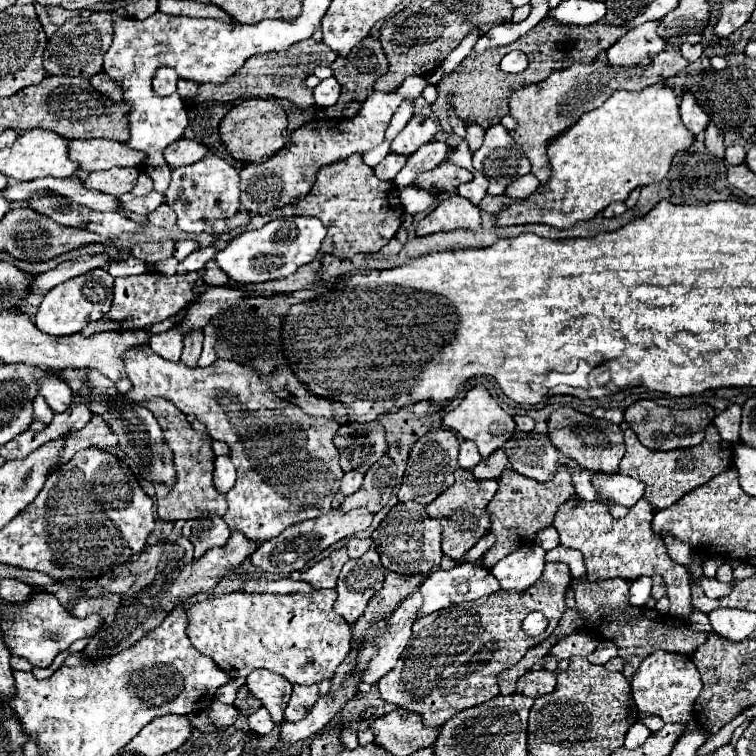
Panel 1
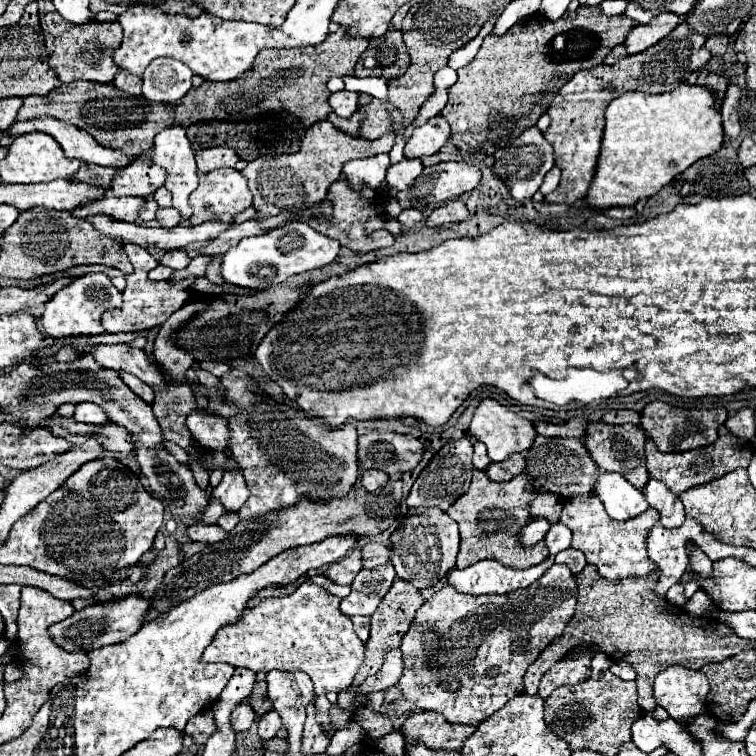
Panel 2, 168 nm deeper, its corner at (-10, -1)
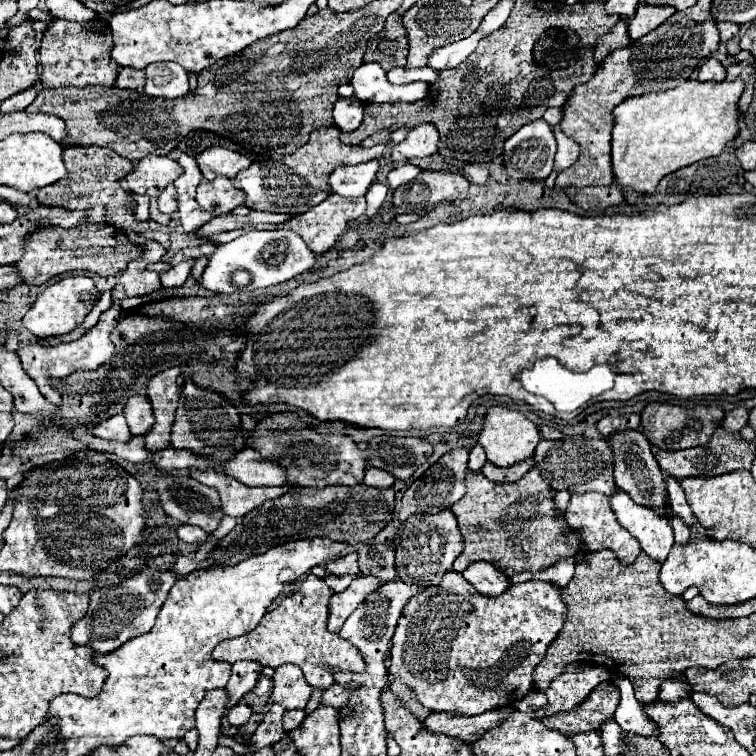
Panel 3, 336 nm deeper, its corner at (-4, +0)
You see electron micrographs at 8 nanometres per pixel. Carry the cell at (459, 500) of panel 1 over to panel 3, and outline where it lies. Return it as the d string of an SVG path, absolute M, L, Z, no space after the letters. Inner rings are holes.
M530 469L514 483L492 483L480 471L468 471L468 493L452 507L460 531L466 539L464 553L452 563L452 569L462 573L470 563L488 561L504 573L542 571L564 557L582 553L582 541L554 505L554 491L540 477L540 469Z

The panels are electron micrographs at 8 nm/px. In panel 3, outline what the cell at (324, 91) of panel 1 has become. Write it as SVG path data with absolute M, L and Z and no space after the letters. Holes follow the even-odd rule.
M352 97L352 99L338 99L334 105L334 125L340 131L354 131L362 123L362 103Z

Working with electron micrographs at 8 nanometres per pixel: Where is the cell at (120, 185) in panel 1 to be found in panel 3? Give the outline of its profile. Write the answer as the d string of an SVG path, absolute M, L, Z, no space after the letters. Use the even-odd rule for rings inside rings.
M146 155L134 165L134 171L120 181L120 187L132 193L158 197L162 189L166 189L174 183L176 177L180 177L182 171L184 169L170 157Z

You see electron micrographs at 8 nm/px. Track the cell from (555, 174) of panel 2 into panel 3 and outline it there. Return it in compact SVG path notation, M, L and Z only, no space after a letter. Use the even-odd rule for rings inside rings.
M560 125L554 127L554 135L556 135L556 141L558 141L558 151L556 151L556 161L554 161L554 169L558 171L564 171L568 169L572 163L576 163L576 159L580 157L580 145L566 137L560 129Z

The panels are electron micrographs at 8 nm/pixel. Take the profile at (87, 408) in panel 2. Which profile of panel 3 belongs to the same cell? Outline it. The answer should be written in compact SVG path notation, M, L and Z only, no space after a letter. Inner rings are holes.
M114 415L112 419L108 419L100 425L92 425L90 433L96 437L102 437L102 439L112 439L112 441L122 441L122 443L128 443L132 439L132 433L128 429L124 415Z

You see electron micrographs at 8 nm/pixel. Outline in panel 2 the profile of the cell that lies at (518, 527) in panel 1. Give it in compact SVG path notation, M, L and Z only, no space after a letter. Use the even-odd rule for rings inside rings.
M536 492L532 502L530 502L530 516L532 518L546 518L550 524L556 524L560 520L560 512L562 512L562 504L564 500L558 494L552 492Z

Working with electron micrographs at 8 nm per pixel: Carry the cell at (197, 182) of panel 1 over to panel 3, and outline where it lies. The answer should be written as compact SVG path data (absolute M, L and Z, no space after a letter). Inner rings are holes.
M216 177L214 181L204 181L198 187L196 201L204 211L220 215L242 205L244 193L240 193L240 189L236 189L228 177Z

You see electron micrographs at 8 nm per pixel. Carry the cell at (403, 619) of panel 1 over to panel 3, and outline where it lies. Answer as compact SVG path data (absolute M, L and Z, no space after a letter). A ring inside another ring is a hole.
M332 685L332 687L328 687L328 689L322 691L320 703L322 703L322 705L330 705L330 707L334 707L334 709L340 709L342 705L346 705L348 695L350 695L350 691L344 689L342 685Z

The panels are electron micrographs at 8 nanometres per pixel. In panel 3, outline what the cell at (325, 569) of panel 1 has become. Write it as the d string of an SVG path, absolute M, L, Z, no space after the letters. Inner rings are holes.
M348 553L346 557L328 561L326 563L326 569L332 575L352 575L352 577L358 577L360 575L360 569L358 569L356 559L358 559L358 553Z

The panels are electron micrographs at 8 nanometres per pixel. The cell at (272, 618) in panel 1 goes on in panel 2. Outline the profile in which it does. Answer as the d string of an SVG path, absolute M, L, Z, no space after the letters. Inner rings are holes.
M310 582L300 584L294 594L282 598L264 598L260 604L246 608L246 614L238 622L230 622L218 630L214 640L202 654L204 662L224 662L234 668L250 668L252 672L270 670L302 670L314 682L318 702L318 722L332 736L330 730L330 702L326 694L330 690L346 690L362 660L364 642L356 636L352 620L340 612L340 598L328 594L324 588Z

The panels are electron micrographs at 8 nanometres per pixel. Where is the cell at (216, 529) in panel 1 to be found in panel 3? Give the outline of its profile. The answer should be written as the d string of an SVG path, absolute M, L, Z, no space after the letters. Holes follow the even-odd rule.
M180 525L178 537L184 543L206 543L208 533L204 533L200 527L194 527L194 525Z

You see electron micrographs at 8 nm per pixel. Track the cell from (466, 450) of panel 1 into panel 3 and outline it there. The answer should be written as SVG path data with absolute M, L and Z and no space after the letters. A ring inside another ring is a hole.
M476 445L476 447L470 451L468 467L470 467L472 471L480 471L480 469L484 467L484 463L486 463L486 453L484 453L484 449L482 449L480 445Z

